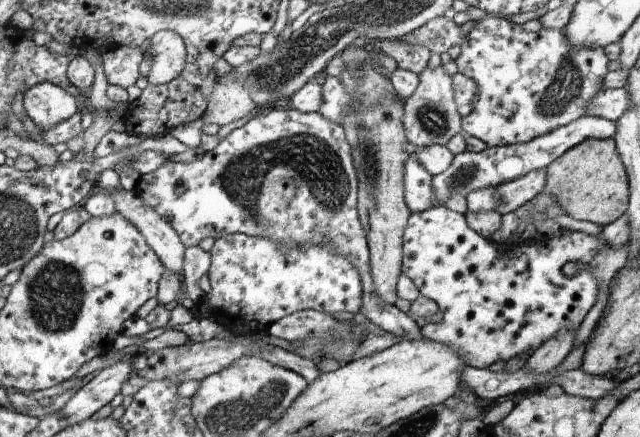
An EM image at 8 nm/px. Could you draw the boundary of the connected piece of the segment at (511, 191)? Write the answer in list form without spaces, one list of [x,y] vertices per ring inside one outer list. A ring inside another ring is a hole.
[[[544,169],[533,170],[528,176],[498,185],[496,192],[500,196],[500,204],[496,211],[501,215],[513,213],[534,200],[542,191],[542,186],[544,186]]]

